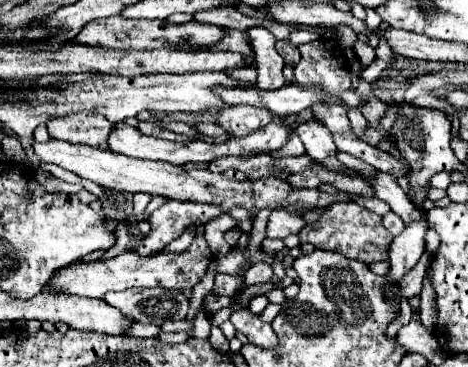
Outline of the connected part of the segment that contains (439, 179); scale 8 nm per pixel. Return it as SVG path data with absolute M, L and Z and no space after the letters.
M442 171L434 175L430 180L430 187L447 189L451 183L450 177L452 173L452 171Z

